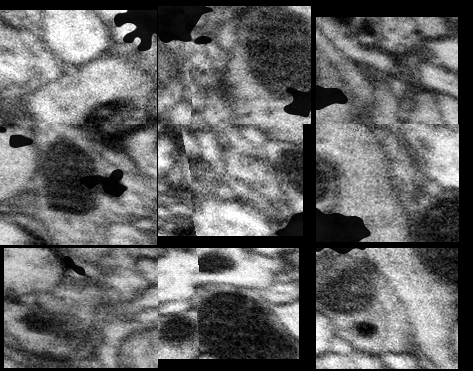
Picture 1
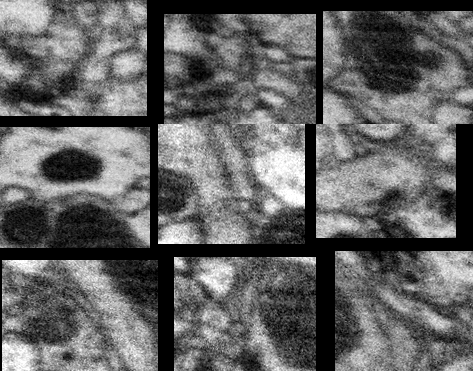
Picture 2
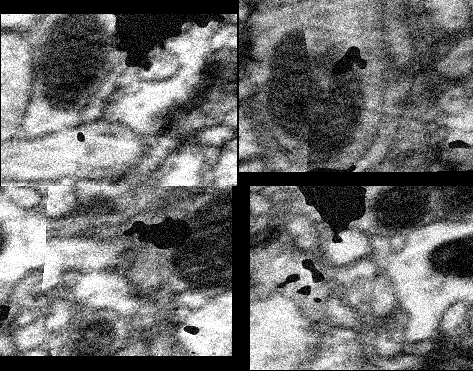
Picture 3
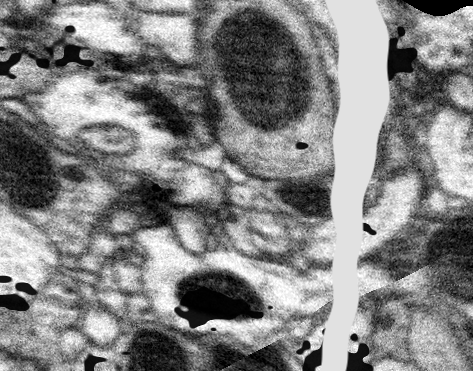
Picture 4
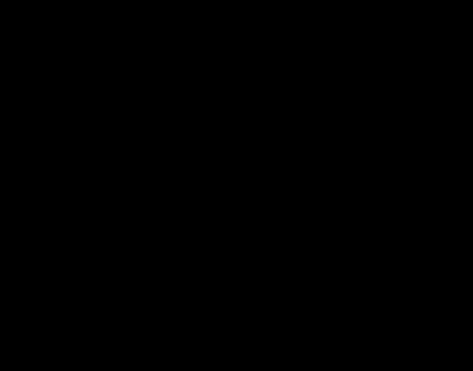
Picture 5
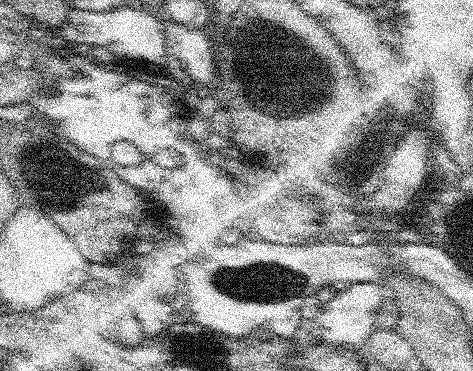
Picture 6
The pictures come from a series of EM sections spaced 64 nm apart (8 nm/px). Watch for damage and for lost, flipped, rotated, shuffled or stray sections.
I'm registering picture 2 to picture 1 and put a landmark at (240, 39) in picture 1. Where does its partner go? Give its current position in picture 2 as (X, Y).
(262, 305)

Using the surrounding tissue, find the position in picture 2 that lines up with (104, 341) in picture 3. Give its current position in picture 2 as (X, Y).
(177, 185)

